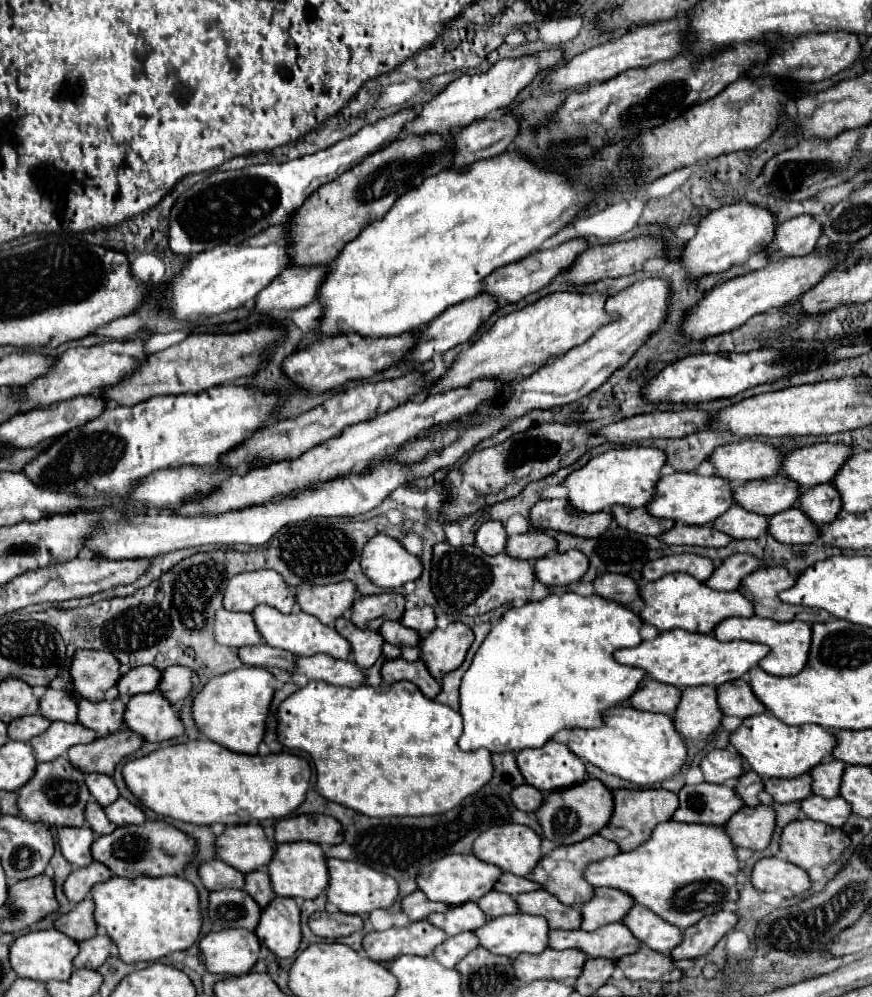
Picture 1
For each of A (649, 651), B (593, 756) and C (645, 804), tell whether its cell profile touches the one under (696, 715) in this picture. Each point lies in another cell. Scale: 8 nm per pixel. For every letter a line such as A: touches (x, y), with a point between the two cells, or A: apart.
A: touches (698, 686)
B: touches (678, 731)
C: apart

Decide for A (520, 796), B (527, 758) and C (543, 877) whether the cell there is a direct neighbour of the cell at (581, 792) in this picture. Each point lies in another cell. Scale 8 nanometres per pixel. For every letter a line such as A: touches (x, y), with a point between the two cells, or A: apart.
A: touches (540, 804)
B: touches (566, 787)
C: touches (579, 841)

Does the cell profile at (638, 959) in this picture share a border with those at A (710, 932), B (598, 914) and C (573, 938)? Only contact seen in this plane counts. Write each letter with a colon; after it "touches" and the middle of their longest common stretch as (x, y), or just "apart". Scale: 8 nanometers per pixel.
A: touches (672, 960)
B: apart
C: touches (627, 953)

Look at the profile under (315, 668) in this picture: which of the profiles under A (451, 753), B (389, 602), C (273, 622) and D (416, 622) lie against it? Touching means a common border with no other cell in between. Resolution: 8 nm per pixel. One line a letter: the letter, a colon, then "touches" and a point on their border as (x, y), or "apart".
A: touches (336, 686)
B: apart
C: touches (323, 654)
D: apart

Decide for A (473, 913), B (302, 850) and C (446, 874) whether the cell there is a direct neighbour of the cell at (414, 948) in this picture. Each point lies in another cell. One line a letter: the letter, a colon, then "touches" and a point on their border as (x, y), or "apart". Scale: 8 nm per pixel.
A: touches (437, 927)
B: apart
C: apart

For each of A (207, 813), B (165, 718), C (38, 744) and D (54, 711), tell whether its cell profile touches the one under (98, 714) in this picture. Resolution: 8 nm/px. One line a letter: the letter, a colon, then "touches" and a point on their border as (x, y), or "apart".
A: apart
B: touches (123, 715)
C: touches (87, 727)
D: touches (77, 711)

